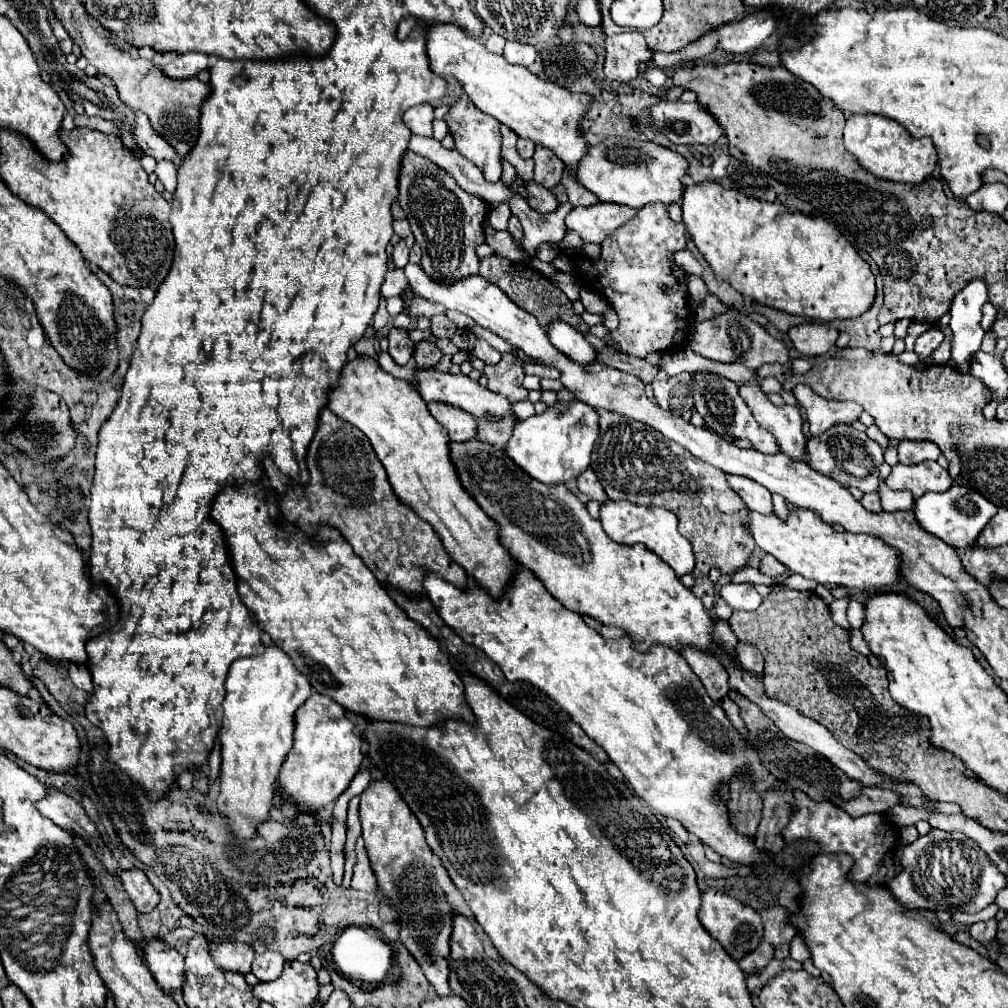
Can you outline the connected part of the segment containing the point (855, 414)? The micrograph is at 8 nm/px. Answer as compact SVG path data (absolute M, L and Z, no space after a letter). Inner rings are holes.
M797 384L793 388L793 394L797 402L807 410L807 420L811 424L809 432L811 436L819 436L833 424L851 424L859 418L863 408L855 402L837 402L837 400L825 400L817 396L809 384Z

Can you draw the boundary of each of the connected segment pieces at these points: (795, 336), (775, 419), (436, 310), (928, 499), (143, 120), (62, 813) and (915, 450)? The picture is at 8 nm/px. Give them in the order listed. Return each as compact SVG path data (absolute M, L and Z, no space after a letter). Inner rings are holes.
M801 324L793 326L789 330L793 346L805 354L805 356L817 356L817 354L827 354L839 336L835 328L823 326L823 324Z
M745 380L739 384L741 398L753 412L753 418L777 438L777 444L783 454L801 460L805 454L805 436L801 430L801 414L797 406L775 406L769 402L767 394L753 380Z
M407 286L407 292L405 292L407 300L409 300L409 310L411 310L411 318L419 318L419 316L425 316L425 318L431 318L433 314L443 314L443 306L441 304L435 304L427 298L421 298L417 296L411 286Z
M955 484L945 492L923 494L921 498L915 500L913 512L915 512L915 518L923 530L941 538L943 542L947 542L955 550L965 550L965 548L971 548L973 544L977 544L977 536L989 524L991 516L997 512L997 506L991 504L987 498L983 498L979 492Z
M135 112L135 122L133 122L133 140L137 140L137 146L143 148L147 154L151 154L155 160L169 158L179 166L179 158L175 150L161 138L157 132L153 132L149 118L143 112Z
M49 788L45 800L37 800L35 808L49 820L53 820L61 828L71 828L75 834L79 834L87 844L95 848L99 832L95 830L95 824L87 818L83 806L75 802L71 796L57 788Z
M903 440L899 442L897 450L899 450L899 462L903 464L919 464L925 460L937 460L941 456L937 444L929 441Z

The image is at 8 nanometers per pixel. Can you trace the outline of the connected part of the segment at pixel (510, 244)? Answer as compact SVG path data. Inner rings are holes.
M485 222L485 236L487 236L487 244L493 248L493 252L501 258L507 258L511 262L517 262L521 258L525 258L525 254L515 246L513 238L509 236L507 230L493 230L489 222Z

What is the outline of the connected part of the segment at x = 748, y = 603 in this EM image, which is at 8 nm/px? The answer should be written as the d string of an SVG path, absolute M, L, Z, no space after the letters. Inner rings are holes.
M725 584L721 588L721 598L733 608L733 610L757 610L761 604L761 596L755 590L753 584Z

